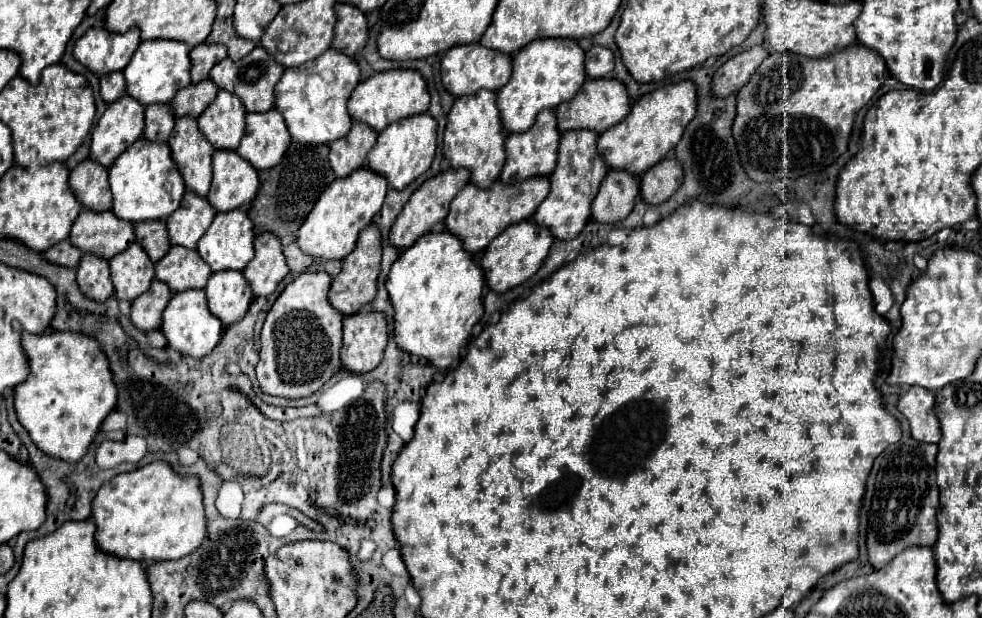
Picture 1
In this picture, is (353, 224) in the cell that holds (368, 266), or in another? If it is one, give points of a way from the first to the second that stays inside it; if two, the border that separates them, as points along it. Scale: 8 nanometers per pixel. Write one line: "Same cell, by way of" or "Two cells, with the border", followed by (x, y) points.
Two cells, with the border (342, 261), (355, 249), (361, 230), (364, 230), (372, 223)

